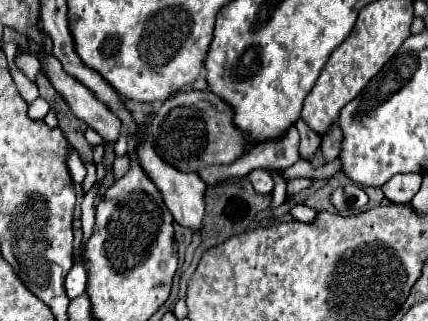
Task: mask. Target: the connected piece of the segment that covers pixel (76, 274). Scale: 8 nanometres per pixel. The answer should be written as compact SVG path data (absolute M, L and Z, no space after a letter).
M74 264L72 270L68 272L66 280L64 280L64 288L66 288L68 298L72 300L72 298L84 294L84 286L86 286L86 272L84 272L84 266L82 266L82 264Z

